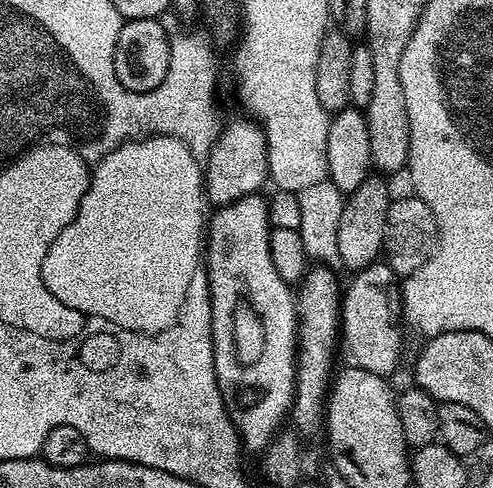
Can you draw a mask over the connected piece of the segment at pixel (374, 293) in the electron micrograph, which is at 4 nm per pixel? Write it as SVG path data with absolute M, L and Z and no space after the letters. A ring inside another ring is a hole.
M385 262L369 264L349 277L350 285L341 293L340 340L346 343L353 367L387 378L393 377L402 360L402 290L399 277Z

